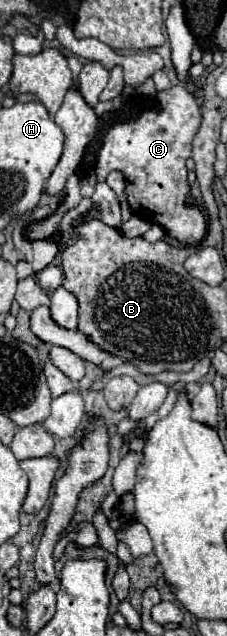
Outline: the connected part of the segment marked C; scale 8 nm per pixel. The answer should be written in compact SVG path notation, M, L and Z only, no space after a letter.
M178 84L178 88L170 90L170 98L166 98L168 92L160 94L160 110L144 112L108 130L97 156L96 178L104 182L110 170L122 172L132 214L160 224L180 242L196 246L206 234L206 220L196 206L188 206L190 186L186 180L186 160L192 156L192 140L200 128L202 114L186 86Z

